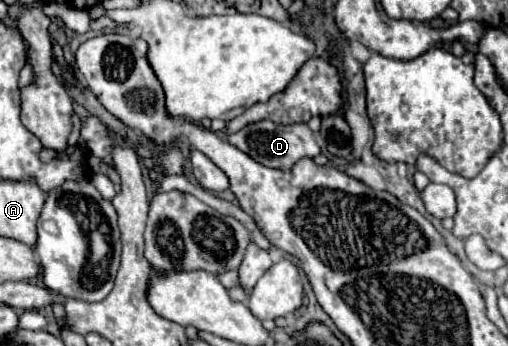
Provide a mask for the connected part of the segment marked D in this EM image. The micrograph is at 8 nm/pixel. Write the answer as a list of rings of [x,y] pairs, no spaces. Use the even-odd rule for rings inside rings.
[[[258,121],[252,125],[246,125],[238,133],[232,133],[228,141],[250,155],[254,161],[266,165],[266,167],[276,167],[276,169],[290,169],[298,159],[302,157],[316,157],[320,153],[320,147],[314,141],[314,135],[306,123],[296,123],[296,125],[276,125],[272,121]]]

